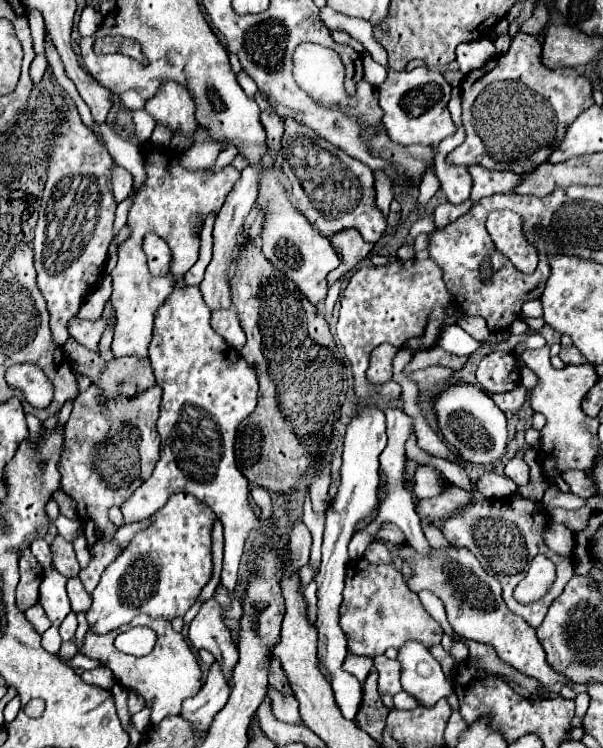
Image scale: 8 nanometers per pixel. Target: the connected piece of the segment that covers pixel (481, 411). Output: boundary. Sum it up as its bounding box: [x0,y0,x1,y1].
[434,385,508,465]

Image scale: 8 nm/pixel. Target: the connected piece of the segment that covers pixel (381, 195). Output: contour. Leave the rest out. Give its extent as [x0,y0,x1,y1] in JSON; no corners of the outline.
[374,171,394,215]

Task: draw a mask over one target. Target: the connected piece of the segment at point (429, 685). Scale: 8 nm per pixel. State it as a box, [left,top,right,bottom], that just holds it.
[398,641,454,707]

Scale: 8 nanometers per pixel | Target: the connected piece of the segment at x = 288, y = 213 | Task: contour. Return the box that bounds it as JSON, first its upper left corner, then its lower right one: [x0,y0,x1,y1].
[258,169,338,305]

